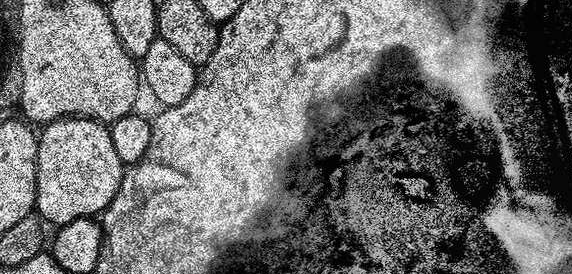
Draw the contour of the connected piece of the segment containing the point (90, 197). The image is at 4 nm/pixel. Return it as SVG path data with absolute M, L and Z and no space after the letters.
M69 117L56 119L53 123L45 123L38 135L35 214L48 225L59 225L99 216L118 193L118 185L122 185L125 170L125 163L120 160L114 150L114 144L110 142L108 127L100 120Z

